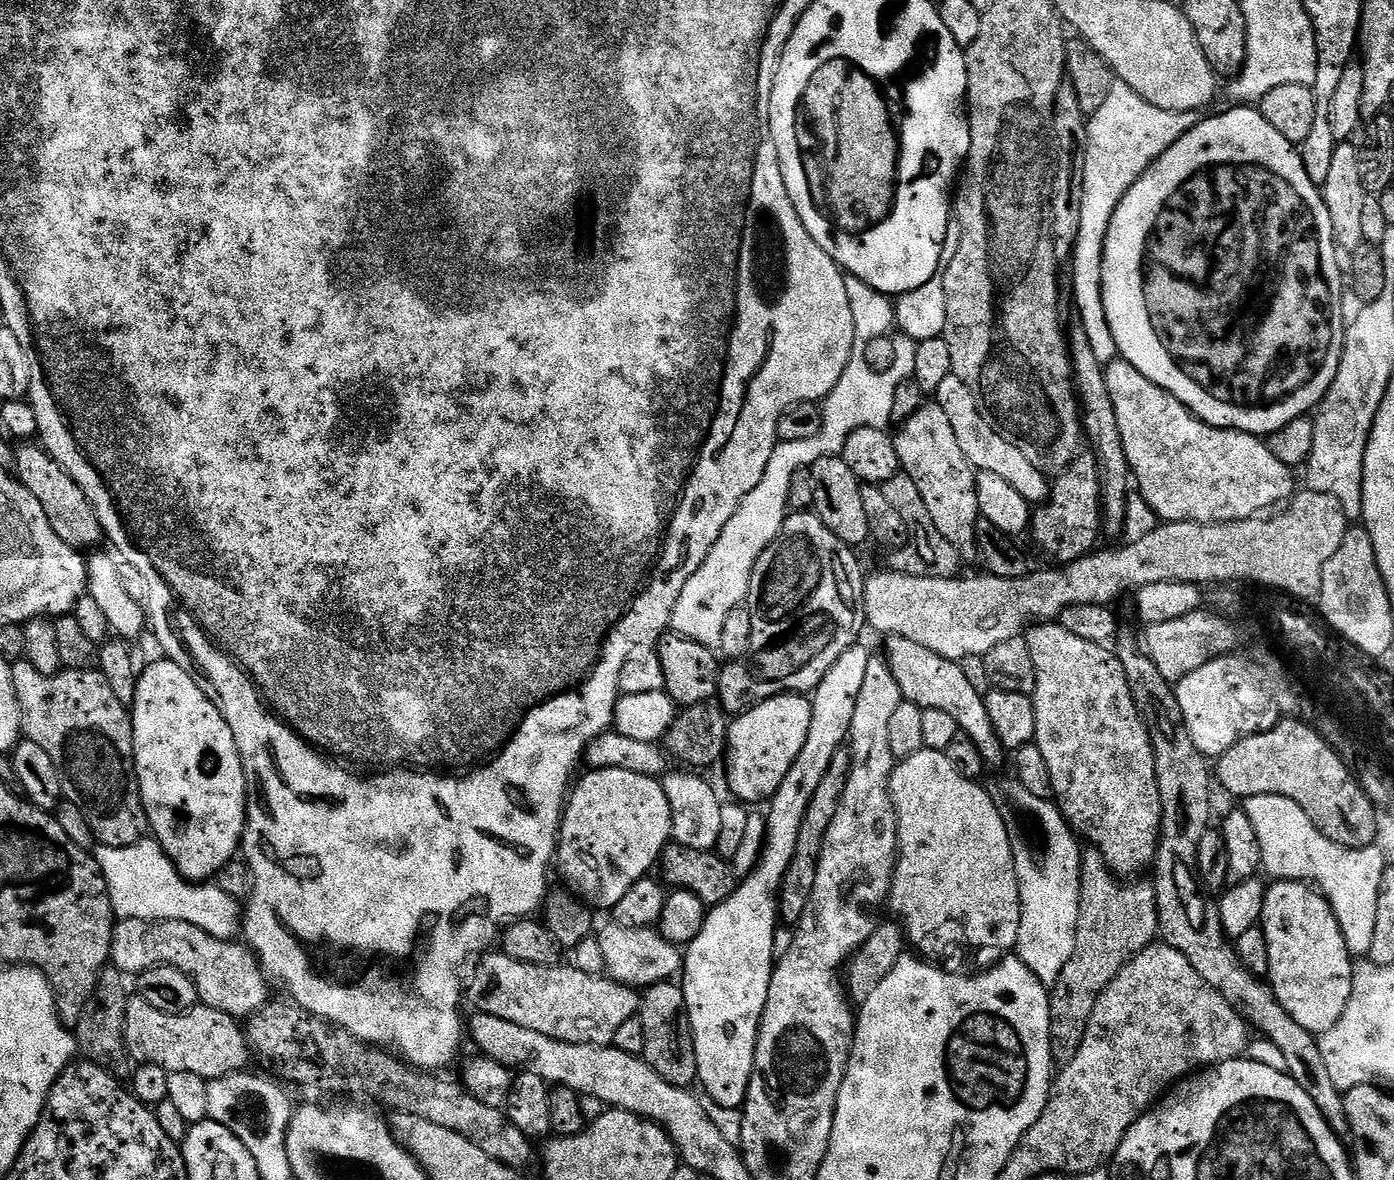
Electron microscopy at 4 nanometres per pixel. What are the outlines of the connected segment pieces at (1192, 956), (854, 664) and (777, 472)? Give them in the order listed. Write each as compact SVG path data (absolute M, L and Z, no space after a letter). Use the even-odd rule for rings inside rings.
M1117 631L1114 651L1124 667L1132 696L1136 699L1136 709L1142 713L1148 726L1148 736L1152 739L1152 749L1156 755L1156 777L1160 791L1160 843L1156 846L1154 887L1159 939L1181 952L1214 991L1222 994L1222 998L1243 1014L1255 1031L1257 1028L1261 1032L1257 1033L1263 1039L1269 1040L1282 1052L1288 1075L1294 1078L1294 1082L1298 1082L1298 1086L1302 1086L1302 1090L1306 1090L1306 1094L1310 1094L1314 1106L1318 1106L1322 1118L1326 1118L1332 1131L1341 1138L1347 1137L1344 1093L1338 1090L1338 1086L1334 1086L1330 1073L1326 1071L1326 1062L1322 1058L1317 1037L1302 1030L1302 1026L1298 1026L1298 1022L1286 1014L1272 993L1272 985L1257 978L1240 961L1233 941L1224 933L1219 911L1213 905L1211 908L1200 897L1202 885L1196 871L1196 855L1202 834L1206 834L1213 823L1212 796L1208 791L1214 788L1214 784L1210 779L1209 761L1194 746L1194 742L1190 742L1190 734L1184 728L1175 687L1166 678L1162 678L1162 674L1158 674L1158 666L1154 666L1141 641L1140 644L1136 641L1134 633Z
M857 642L850 650L846 650L846 654L842 654L842 658L838 658L838 662L834 662L834 666L826 670L826 678L822 678L816 691L811 693L810 734L806 736L806 746L802 746L802 754L798 754L794 766L790 766L790 774L782 778L782 786L778 786L767 805L768 832L764 836L764 849L760 851L760 860L754 871L737 883L730 898L726 898L726 902L715 905L709 911L698 938L694 938L692 943L687 945L682 956L682 987L698 1058L698 1084L699 1087L705 1088L706 1096L723 1109L743 1109L744 1099L748 1097L756 1057L756 1039L760 1033L760 1019L764 1013L766 998L770 994L770 978L774 957L777 955L776 924L778 925L780 883L796 853L798 830L802 830L806 806L810 806L810 798L814 798L814 790L818 790L818 782L822 782L834 754L839 748L845 747L848 740L850 722L854 722L854 706L858 703L858 690L862 690L862 682L866 679L866 662L870 655L869 649L864 649L862 645L863 643Z
M863 347L855 348L852 351L852 360L846 366L838 386L834 386L832 393L825 396L822 401L824 421L818 434L814 434L814 438L806 438L802 442L780 442L773 447L772 457L766 466L766 474L762 478L762 482L758 482L758 486L754 486L754 490L750 490L750 494L746 494L746 498L738 506L734 518L730 518L730 522L726 522L726 530L722 530L718 542L714 542L706 562L702 562L702 566L693 574L690 582L686 582L686 586L682 586L682 594L678 594L678 602L672 611L670 628L675 635L685 636L699 644L705 644L707 648L711 649L715 649L719 645L722 638L722 625L726 623L726 614L730 614L730 610L741 607L747 601L750 578L758 558L764 553L766 546L773 544L784 531L784 521L790 512L788 495L792 492L792 479L795 478L796 471L799 468L811 469L812 464L818 462L818 458L823 456L841 455L846 446L846 438L850 438L850 434L854 434L854 430L859 428L887 429L889 427L896 384L884 383L888 383L885 377L870 370L870 366L866 366Z

